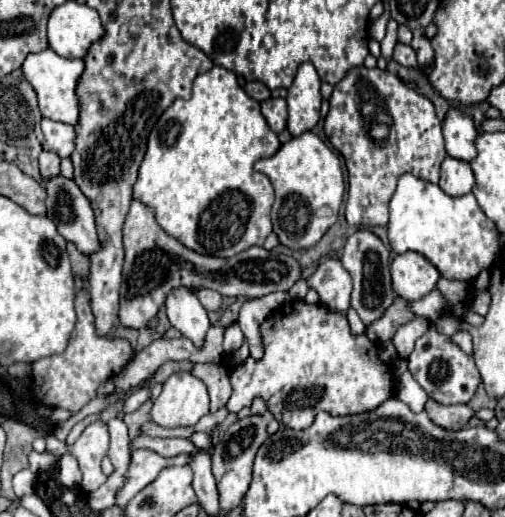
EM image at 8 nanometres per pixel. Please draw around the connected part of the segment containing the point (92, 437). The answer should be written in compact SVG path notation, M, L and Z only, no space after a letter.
M103 421L91 423L89 427L85 427L85 431L77 439L77 443L71 447L67 447L67 443L55 439L55 435L47 435L45 441L47 441L47 451L51 451L55 455L71 453L77 457L81 473L83 473L81 487L87 493L93 493L95 489L99 489L105 483L107 477L101 471L101 459L107 455L107 445L109 445L107 423L103 423Z

